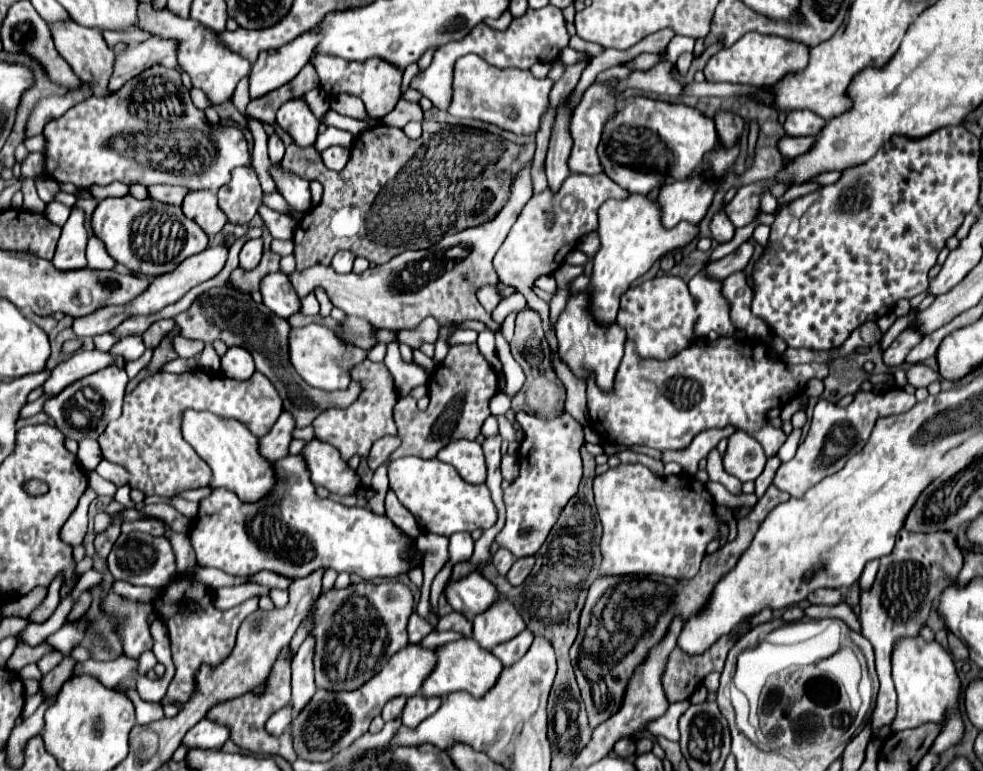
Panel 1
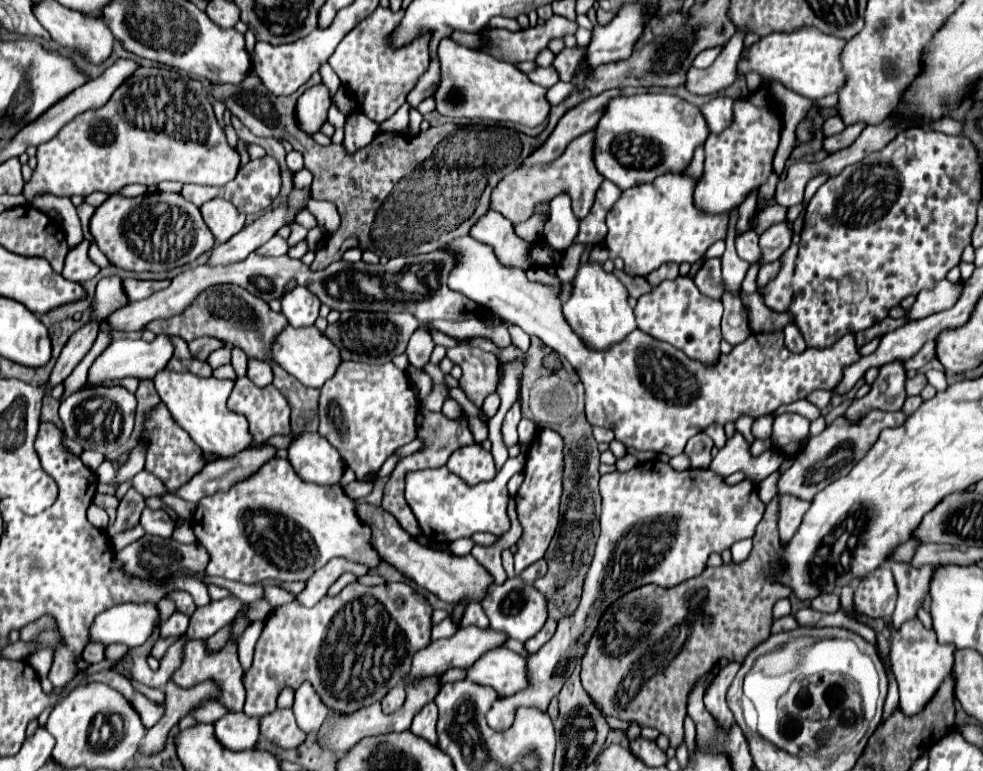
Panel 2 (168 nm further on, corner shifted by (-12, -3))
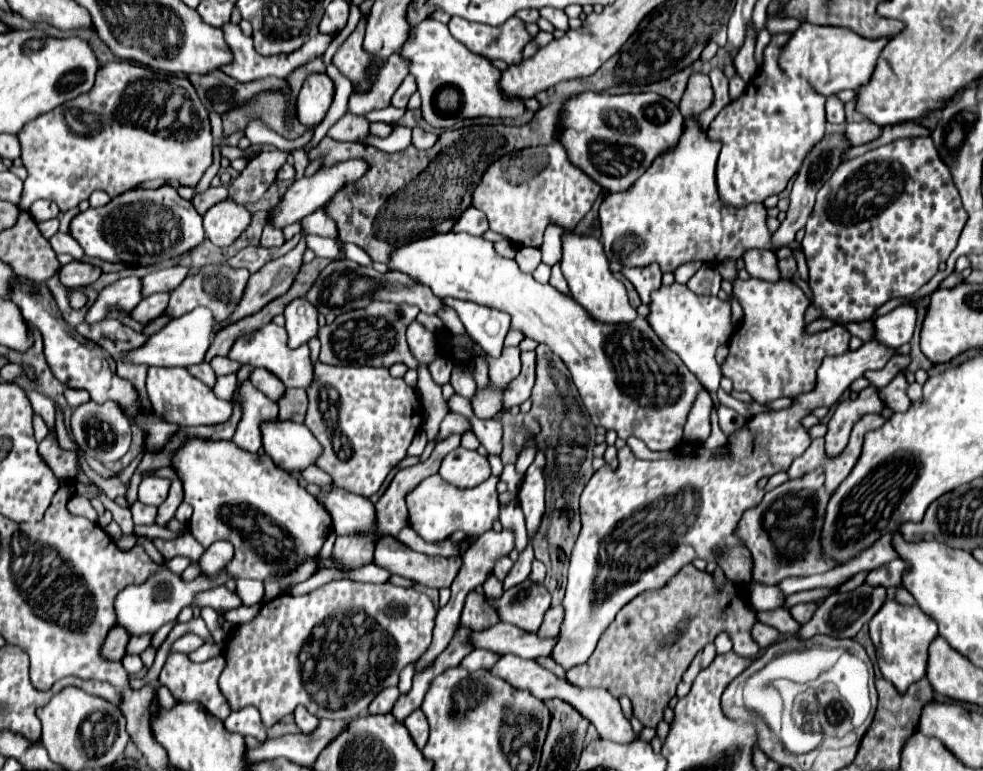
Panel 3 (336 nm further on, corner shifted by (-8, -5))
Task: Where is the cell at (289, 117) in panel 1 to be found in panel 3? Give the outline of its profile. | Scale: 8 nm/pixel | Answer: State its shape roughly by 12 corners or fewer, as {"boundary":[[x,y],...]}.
{"boundary":[[310,74],[298,94],[298,118],[318,126],[334,96],[328,74]]}

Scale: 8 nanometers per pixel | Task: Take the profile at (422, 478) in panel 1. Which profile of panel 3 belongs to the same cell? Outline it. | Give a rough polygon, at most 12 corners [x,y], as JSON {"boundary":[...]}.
{"boundary":[[438,474],[408,496],[426,542],[480,536],[498,518],[498,478],[460,490]]}

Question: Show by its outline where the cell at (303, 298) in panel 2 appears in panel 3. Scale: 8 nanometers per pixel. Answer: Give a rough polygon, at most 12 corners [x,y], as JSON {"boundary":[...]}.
{"boundary":[[298,298],[284,310],[288,348],[318,336],[316,308]]}

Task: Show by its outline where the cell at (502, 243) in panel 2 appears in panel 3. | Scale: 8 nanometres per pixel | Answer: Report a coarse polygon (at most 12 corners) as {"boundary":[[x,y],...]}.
{"boundary":[[468,208],[452,230],[482,236],[488,220],[480,210]]}

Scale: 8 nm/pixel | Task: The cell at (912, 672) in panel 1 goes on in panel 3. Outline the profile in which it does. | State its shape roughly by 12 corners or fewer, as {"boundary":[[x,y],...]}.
{"boundary":[[886,600],[870,620],[880,672],[900,692],[926,676],[936,622]]}

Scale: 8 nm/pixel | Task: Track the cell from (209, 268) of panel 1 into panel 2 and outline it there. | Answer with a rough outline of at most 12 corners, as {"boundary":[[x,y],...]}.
{"boundary":[[292,190],[288,204],[264,212],[228,242],[218,244],[208,266],[236,264],[294,220],[308,194]]}

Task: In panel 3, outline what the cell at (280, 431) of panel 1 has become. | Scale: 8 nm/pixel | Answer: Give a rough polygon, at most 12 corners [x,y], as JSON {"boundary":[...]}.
{"boundary":[[180,480],[170,486],[168,498],[158,506],[156,524],[166,526],[184,498]]}

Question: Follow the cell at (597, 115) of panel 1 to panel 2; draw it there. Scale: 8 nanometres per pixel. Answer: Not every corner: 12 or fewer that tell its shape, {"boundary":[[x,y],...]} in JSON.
{"boundary":[[584,132],[552,164],[520,166],[492,192],[492,210],[518,224],[568,192],[584,218],[604,176]]}

